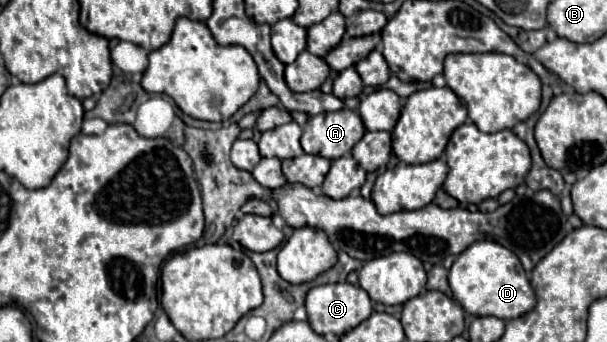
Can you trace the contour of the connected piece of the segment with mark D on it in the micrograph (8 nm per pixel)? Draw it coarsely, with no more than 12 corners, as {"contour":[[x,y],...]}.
{"contour":[[479,240],[449,270],[473,316],[511,320],[535,308],[515,252]]}

